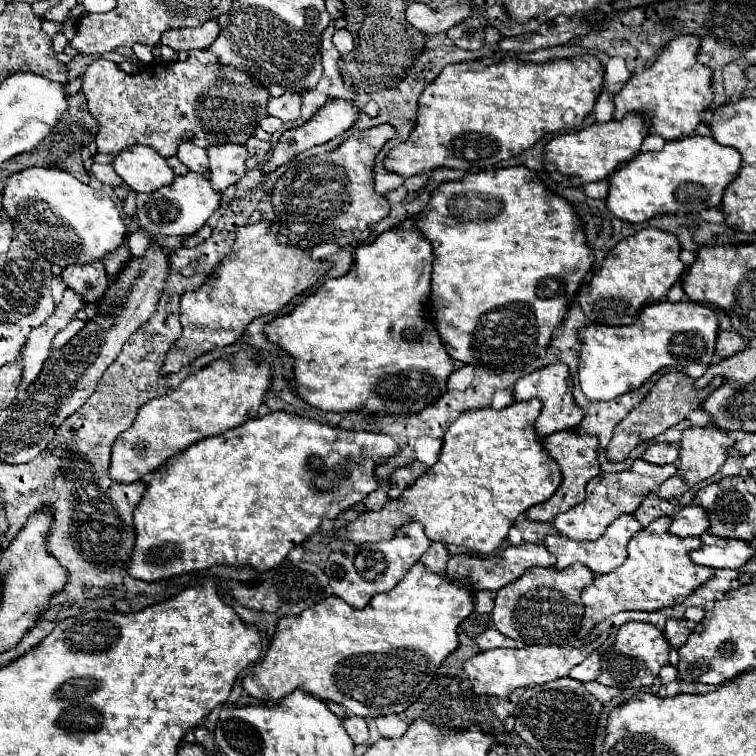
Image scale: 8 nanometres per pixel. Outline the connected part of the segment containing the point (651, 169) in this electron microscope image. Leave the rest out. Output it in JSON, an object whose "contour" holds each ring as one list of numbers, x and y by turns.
{"contour":[[692,134,666,142,660,152,640,152,626,166,610,174,606,208,616,218,638,224,656,214,692,214,720,206,724,188,740,170,740,160,738,150,718,144,712,136]]}

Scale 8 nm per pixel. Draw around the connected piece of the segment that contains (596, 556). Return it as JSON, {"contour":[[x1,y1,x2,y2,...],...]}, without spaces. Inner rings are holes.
{"contour":[[622,514,618,516,608,528,606,528,606,534,600,536,598,540,582,540,582,542,574,542,574,540,566,540,564,536,548,536,544,540,544,546,548,548,550,554,556,556,556,570,562,570,570,564,584,564,588,566,594,574,608,574,612,572,614,568,618,568,624,558,626,558,626,544,630,540,632,534,636,534,640,530,640,522,632,516,632,514]]}

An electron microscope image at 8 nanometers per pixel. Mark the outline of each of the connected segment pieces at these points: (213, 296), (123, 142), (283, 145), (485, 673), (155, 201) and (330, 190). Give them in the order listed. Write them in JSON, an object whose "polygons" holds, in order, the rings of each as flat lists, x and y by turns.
{"polygons":[[[268,222,238,228,232,252,226,254,226,258,214,268,214,274,204,282,204,286,200,286,198,290,192,290,192,292,184,292,180,296,182,336,170,346,170,350,166,354,166,362,160,370,162,376,180,372,182,366,190,364,196,356,200,356,208,350,234,344,242,336,242,332,246,330,248,320,254,320,256,316,264,316,264,314,282,310,294,296,298,296,300,292,304,292,306,288,316,284,316,280,320,276,324,276,328,268,330,268,328,262,314,262,310,258,308,250,302,250,302,248,290,246,290,244,278,244,276,234,270,232]],[[192,50,188,60,184,62,162,62,158,66,144,64,138,72,128,74,122,72,114,62,96,58,88,70,84,72,82,92,88,100,90,114,100,122,100,132,96,136,98,154,112,154,116,156,122,148,144,144,154,148,160,156,170,158,176,154,178,144,192,142,196,146,208,148,208,144,224,144,224,142,240,142,244,144,266,114,268,92,254,82,248,74,236,72,236,68,218,66,212,56,204,50]],[[342,98,328,100,308,122,304,122,304,126,294,128,294,130,286,130,286,132,280,136,280,140,278,140,274,152,272,152,272,158,264,164,264,172,276,170,278,166,290,162,294,156,298,156,300,152,304,152,304,150,308,150,308,148,312,148,312,146,318,146,318,144,330,142,330,140,336,138,336,136,342,136,342,134,356,122,358,114,360,114,360,110,358,110,358,106,356,106,354,100,342,100]],[[524,645,516,650,486,650,464,662,464,672,470,678,472,690,476,696,498,696,506,698,514,688,520,686,536,686,546,684,556,678,566,676,576,664,580,664,590,652,586,648,570,648,570,646]],[[188,172,186,176,176,176,176,180,170,186,162,186,160,190,148,192,148,194,138,194,136,206,138,206,138,218,140,218,140,230,136,234,130,234,128,244,132,254,142,256,144,250,148,248,148,240,156,234,164,236,176,236,176,234,194,234,200,230,206,220,212,216,214,210,218,210,222,200,222,192,216,192,210,184,208,178,204,178,198,172]],[[390,124,352,132,352,136,346,138,334,152,304,158,276,180,270,198,278,220,282,220,284,210,288,210,286,232,290,244,308,244,312,248,334,242,340,248,346,248,358,246,370,236,376,222,390,210,386,200,374,192,372,164,380,148,392,138,394,128]]]}

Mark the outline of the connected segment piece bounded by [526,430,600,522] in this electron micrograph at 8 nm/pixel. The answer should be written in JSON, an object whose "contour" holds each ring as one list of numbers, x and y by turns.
{"contour":[[564,430,564,432,556,432,556,434,550,434,546,438,542,438,542,446,544,450,558,462,560,470,562,470,562,484,560,488,556,490,556,494,542,502,542,504,536,504,532,508,528,508,526,512,526,518,532,520,532,522,550,522,556,514,584,502,584,488,586,484,600,474,600,466,598,466,598,440,594,436,576,436,576,432,572,430]]}

